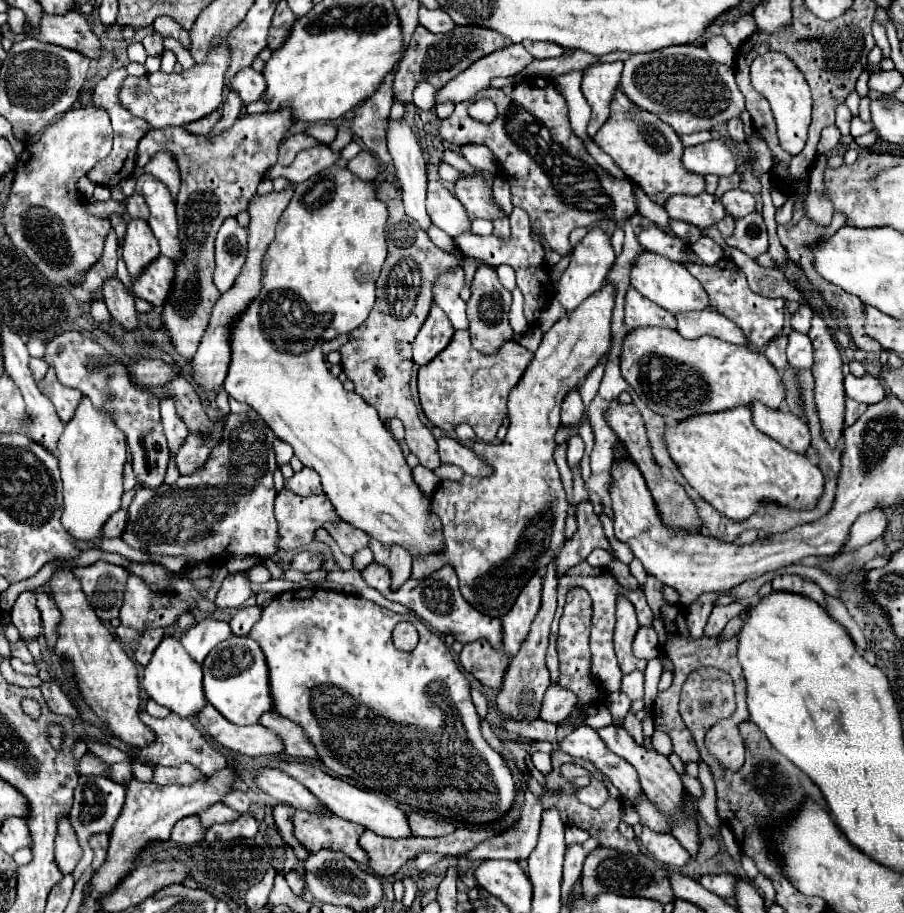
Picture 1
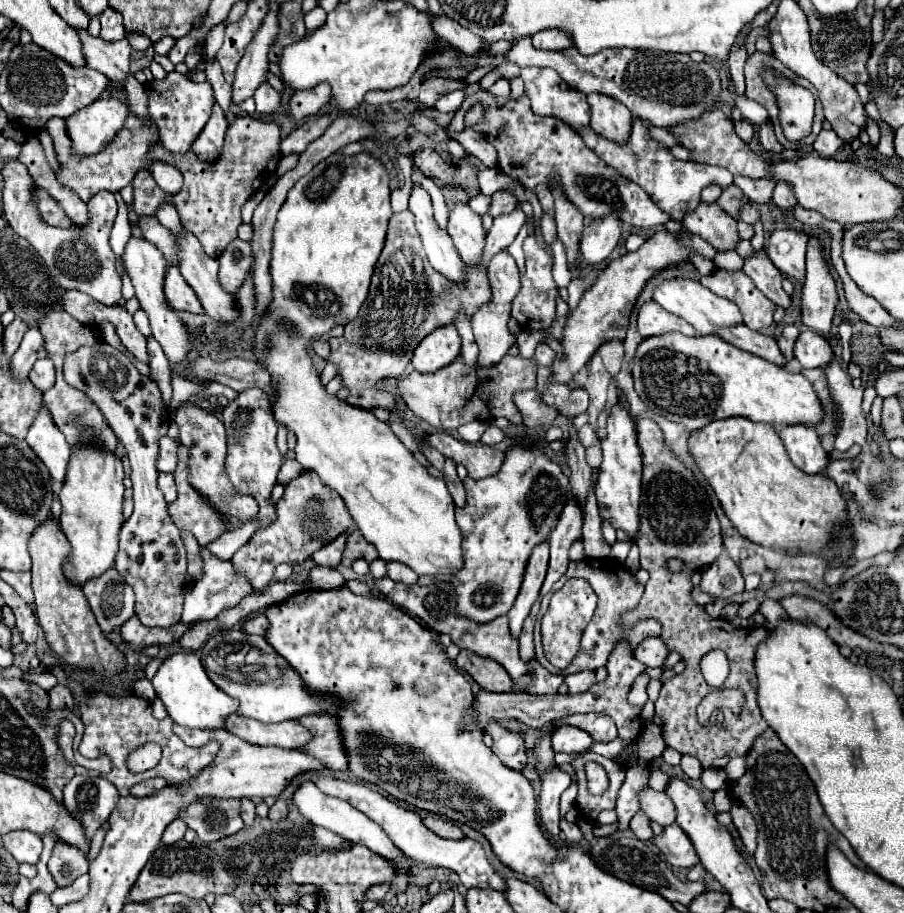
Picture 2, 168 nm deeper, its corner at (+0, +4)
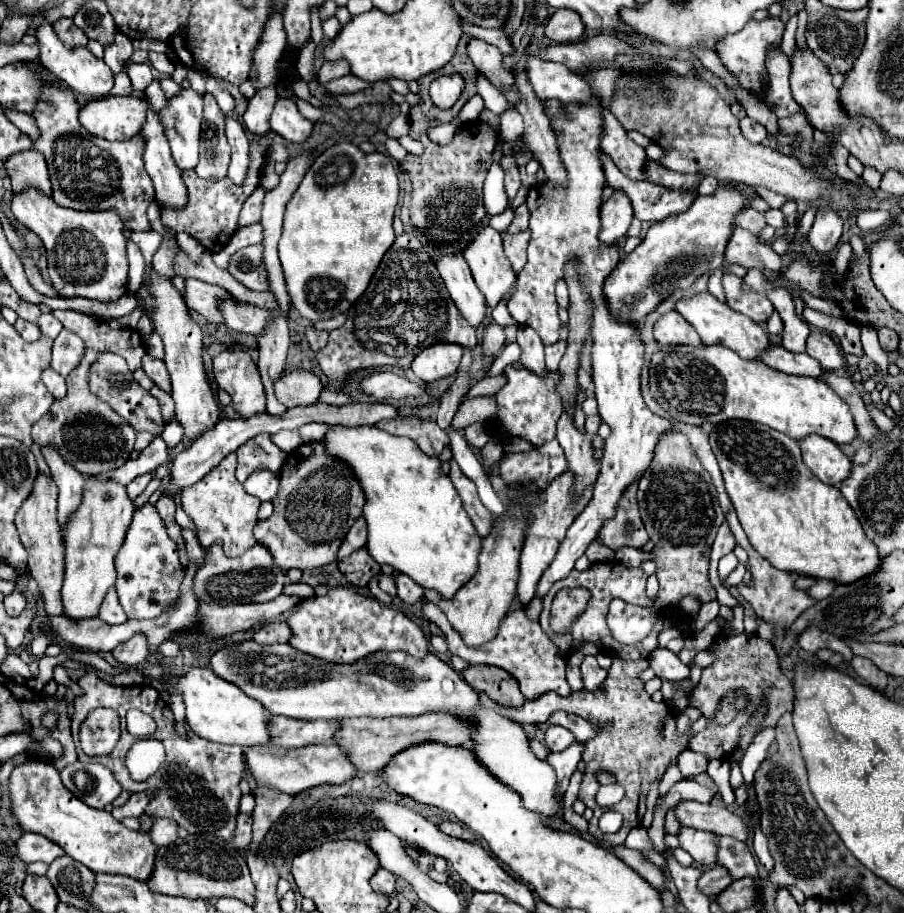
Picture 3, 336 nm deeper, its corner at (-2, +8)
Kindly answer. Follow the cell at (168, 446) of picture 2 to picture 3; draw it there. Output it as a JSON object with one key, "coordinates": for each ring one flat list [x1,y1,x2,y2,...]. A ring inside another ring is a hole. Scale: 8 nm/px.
{"coordinates":[[156,437,136,459,130,459,122,467,118,467,114,471,106,471,106,473,96,475,96,477,98,479,108,479,108,481,116,481,116,483,128,485,138,475,154,473,160,465,166,465,168,459,170,459,170,451,168,451,166,443,160,437]]}

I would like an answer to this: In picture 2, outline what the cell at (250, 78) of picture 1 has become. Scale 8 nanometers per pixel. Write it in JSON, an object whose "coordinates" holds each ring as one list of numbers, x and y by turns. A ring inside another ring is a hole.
{"coordinates":[[262,83,254,93,254,101,258,113,274,113,280,107,280,93,270,83]]}

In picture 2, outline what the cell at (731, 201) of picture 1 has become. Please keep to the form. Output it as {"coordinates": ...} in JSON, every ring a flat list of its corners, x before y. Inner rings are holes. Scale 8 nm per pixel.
{"coordinates":[[746,203,742,209,740,209,740,213,738,213,738,217,740,217,740,221,744,221,744,223,754,223,754,221,758,221,760,219,760,213,758,213,758,209,754,209,750,203]]}

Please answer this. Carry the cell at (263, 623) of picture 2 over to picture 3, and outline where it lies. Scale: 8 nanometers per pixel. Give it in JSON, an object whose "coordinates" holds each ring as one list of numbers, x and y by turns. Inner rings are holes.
{"coordinates":[[274,621,264,625,254,633,254,641,260,645,274,645,274,643,288,643,292,637,290,625,286,621]]}

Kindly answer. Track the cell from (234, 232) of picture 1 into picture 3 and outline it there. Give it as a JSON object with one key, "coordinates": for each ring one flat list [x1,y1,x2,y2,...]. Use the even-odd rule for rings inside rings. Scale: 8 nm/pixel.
{"coordinates":[[262,243,244,247,238,253,232,255,228,271,248,289,252,291,270,291,268,273,264,267,264,255,262,255]]}

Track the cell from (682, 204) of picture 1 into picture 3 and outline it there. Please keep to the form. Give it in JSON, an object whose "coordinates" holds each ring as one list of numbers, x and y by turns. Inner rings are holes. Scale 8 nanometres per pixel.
{"coordinates":[[736,227,734,235,726,247,726,261,742,265,744,269,758,267,778,273,782,269,782,257,778,257,770,245,758,241,756,235,750,235,746,229]]}

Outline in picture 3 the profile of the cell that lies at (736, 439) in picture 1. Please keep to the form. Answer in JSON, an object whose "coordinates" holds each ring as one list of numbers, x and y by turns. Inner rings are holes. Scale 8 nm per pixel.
{"coordinates":[[732,419,714,425,710,433,710,445,722,469,726,491,732,499,732,505,738,513,744,533,748,535,752,547,766,561,770,561,772,567,814,579,830,579,838,585,850,585,878,571,882,557,876,545,862,531,856,513,842,497,842,493,836,487,822,483,802,463,802,451,798,441,762,423]]}

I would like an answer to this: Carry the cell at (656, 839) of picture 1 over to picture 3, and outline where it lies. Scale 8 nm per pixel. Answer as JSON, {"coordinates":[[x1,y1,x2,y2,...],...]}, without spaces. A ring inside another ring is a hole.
{"coordinates":[[682,827,678,841,680,841,680,847,694,857,696,863,708,865,708,867,716,863,718,845,716,845,714,833,698,831,698,829,692,829,692,827]]}

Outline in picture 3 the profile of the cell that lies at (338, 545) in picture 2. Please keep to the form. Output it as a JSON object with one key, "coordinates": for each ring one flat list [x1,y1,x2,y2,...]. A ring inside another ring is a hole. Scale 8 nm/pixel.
{"coordinates":[[360,517,360,519,350,527,350,531,348,531,348,535,346,535,346,541,342,543,342,547,340,547,340,551,338,551,338,559,348,557,352,551,362,549,364,545,366,545,366,521,364,521,364,517]]}

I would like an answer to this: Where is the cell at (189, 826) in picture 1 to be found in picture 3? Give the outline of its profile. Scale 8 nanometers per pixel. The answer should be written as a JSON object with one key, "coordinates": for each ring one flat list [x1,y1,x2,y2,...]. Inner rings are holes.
{"coordinates":[[154,819,148,835,158,847,162,847,162,845,170,845,178,837,176,831,178,831,178,825,172,823,170,819]]}

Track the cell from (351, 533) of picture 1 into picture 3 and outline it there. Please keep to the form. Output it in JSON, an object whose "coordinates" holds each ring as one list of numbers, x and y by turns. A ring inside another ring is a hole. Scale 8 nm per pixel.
{"coordinates":[[366,549,354,551,346,559,340,559,336,565,338,565,338,571,348,579,352,587,362,587,362,589,368,587,374,575,380,573,380,565,374,563,374,559,370,559]]}

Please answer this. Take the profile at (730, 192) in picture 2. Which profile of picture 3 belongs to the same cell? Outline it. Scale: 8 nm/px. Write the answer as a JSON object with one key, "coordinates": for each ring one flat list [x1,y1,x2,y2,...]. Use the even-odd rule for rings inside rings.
{"coordinates":[[746,209,746,211,742,211,742,215,738,215,736,225,746,229,746,231,750,231,750,233,754,233,754,235,758,235,760,229,766,227,766,219,756,209]]}

